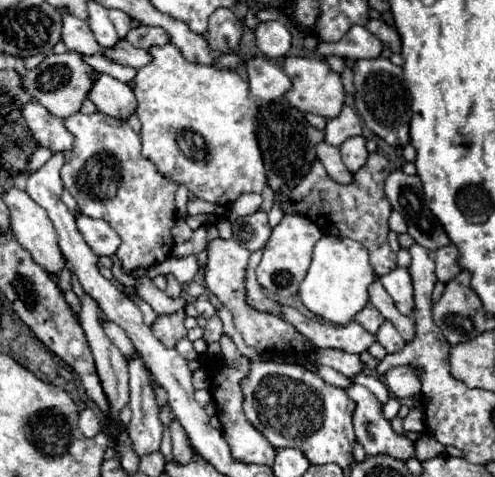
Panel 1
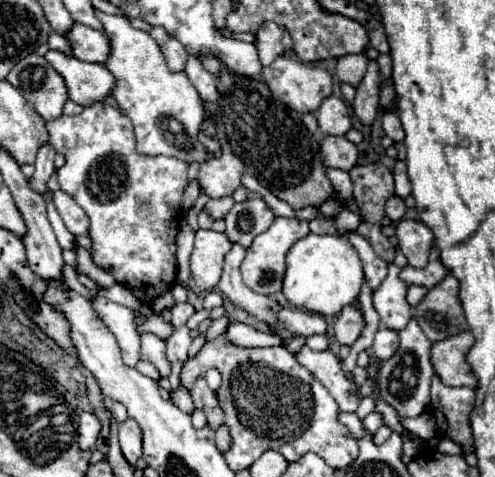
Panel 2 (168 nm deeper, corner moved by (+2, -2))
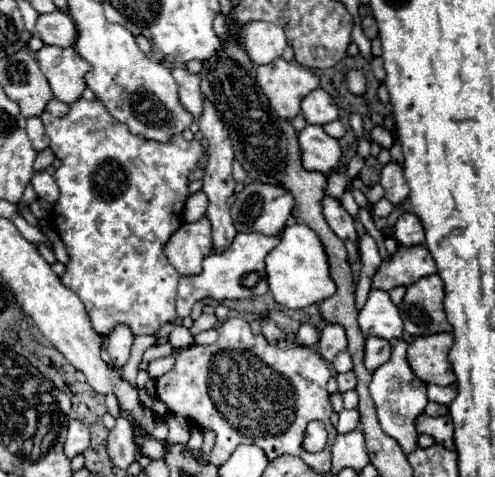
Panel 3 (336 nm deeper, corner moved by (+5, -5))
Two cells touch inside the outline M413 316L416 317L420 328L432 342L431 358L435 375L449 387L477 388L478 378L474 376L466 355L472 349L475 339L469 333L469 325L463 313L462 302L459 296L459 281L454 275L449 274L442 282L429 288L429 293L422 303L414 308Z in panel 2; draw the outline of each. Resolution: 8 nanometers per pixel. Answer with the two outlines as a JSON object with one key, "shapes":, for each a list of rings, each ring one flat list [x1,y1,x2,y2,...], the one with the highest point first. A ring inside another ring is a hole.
{"shapes":[[[449,274,438,285,429,288,422,303,414,308,413,316,433,344,469,331,460,301,458,279]],[[464,331,432,344,431,358,435,375,438,375,445,385,477,388,478,378,474,376,470,364,466,361,466,355,474,343,472,333]]]}

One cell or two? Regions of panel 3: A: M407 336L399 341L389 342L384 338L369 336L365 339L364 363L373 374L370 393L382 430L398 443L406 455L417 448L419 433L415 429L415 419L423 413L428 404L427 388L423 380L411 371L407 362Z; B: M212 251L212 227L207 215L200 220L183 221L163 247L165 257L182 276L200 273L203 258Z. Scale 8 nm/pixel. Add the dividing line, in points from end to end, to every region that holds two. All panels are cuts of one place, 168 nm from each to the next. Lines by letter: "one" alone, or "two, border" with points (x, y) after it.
A: two, border (393, 342), (388, 358), (371, 372)
B: one

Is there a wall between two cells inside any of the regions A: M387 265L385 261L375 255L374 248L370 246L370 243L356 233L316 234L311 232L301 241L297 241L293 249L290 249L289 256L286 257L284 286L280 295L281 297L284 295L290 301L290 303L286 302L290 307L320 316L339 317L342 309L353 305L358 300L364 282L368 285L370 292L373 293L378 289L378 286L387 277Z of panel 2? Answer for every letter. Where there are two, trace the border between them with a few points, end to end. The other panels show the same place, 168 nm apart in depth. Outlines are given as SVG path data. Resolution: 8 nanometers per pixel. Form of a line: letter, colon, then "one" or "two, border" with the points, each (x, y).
A: two, border (345, 233), (349, 242), (358, 253), (365, 281)

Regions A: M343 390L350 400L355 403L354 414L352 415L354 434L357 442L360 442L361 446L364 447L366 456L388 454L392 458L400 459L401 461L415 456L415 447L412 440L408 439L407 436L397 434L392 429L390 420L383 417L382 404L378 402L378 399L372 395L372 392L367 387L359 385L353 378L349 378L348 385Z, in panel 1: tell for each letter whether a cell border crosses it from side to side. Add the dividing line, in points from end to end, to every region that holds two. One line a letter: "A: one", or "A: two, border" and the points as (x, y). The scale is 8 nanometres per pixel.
A: one

